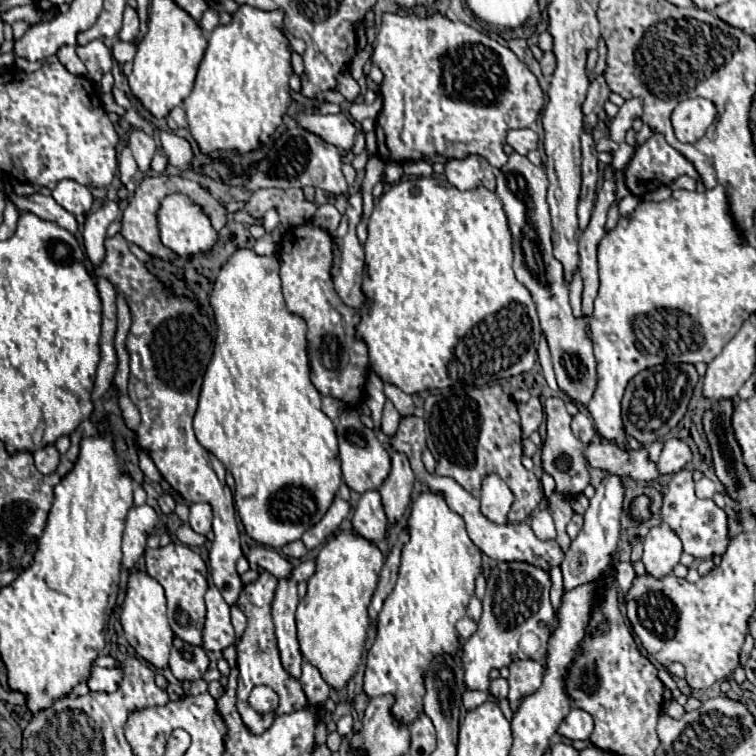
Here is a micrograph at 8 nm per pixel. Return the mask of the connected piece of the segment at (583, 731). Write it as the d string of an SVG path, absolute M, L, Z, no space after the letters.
M573 707L569 715L561 721L557 733L571 741L589 741L593 733L593 717L587 711Z

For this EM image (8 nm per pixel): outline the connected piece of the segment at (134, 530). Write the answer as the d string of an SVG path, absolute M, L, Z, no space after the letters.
M149 505L131 507L123 533L123 567L133 569L135 561L143 555L147 537L157 525L157 513Z

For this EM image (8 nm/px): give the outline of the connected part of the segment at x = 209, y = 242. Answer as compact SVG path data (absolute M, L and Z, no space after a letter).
M171 193L167 195L159 209L157 209L157 227L159 227L159 237L161 243L177 253L179 257L197 257L197 255L207 255L213 251L213 247L219 241L219 231L213 229L209 215L203 211L201 205L191 201L187 195L181 193Z

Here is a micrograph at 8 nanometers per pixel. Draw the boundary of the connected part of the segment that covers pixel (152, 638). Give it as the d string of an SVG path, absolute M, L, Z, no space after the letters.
M131 571L127 579L127 593L121 607L121 625L125 629L125 639L137 651L137 655L149 661L153 667L163 669L167 667L169 649L173 641L173 631L167 623L167 607L165 607L165 593L159 581L149 577L145 571Z

